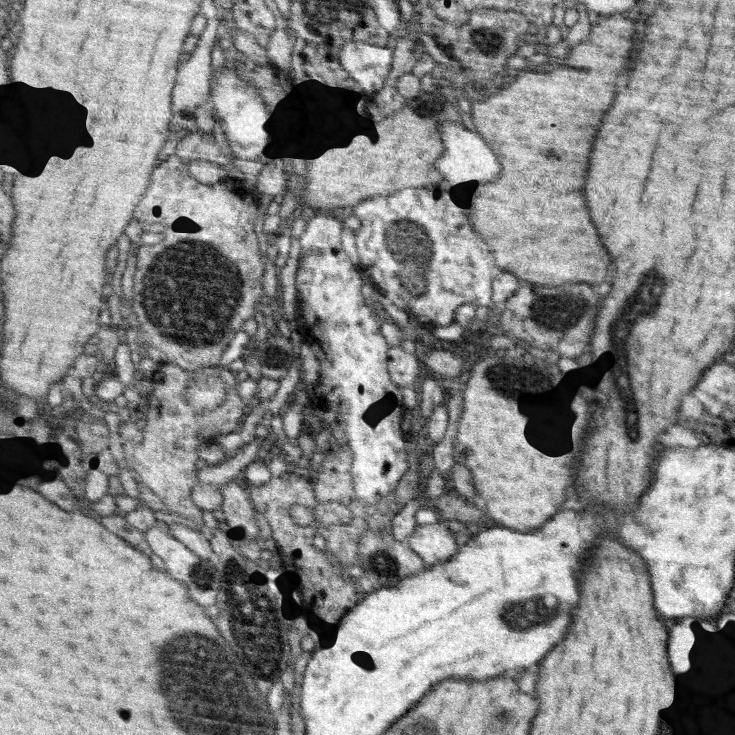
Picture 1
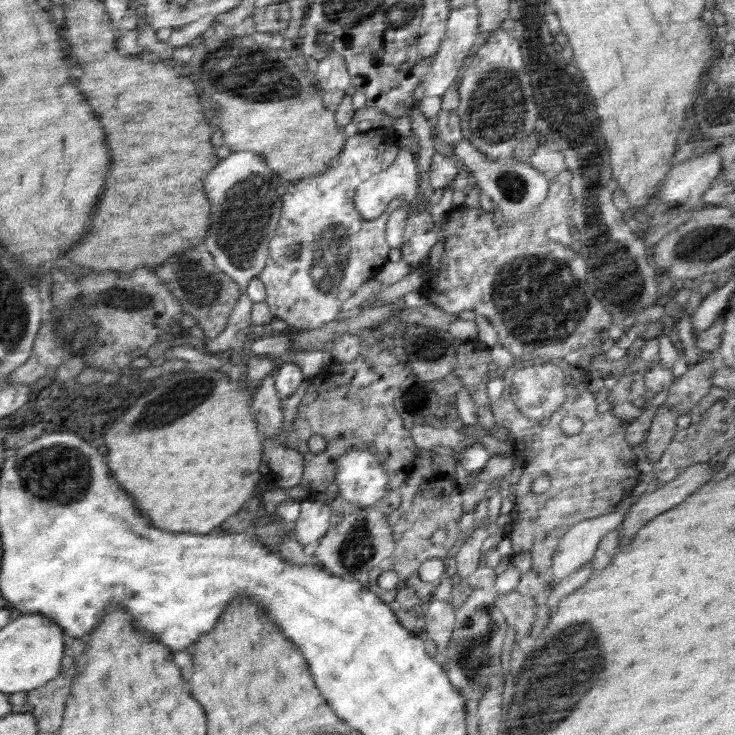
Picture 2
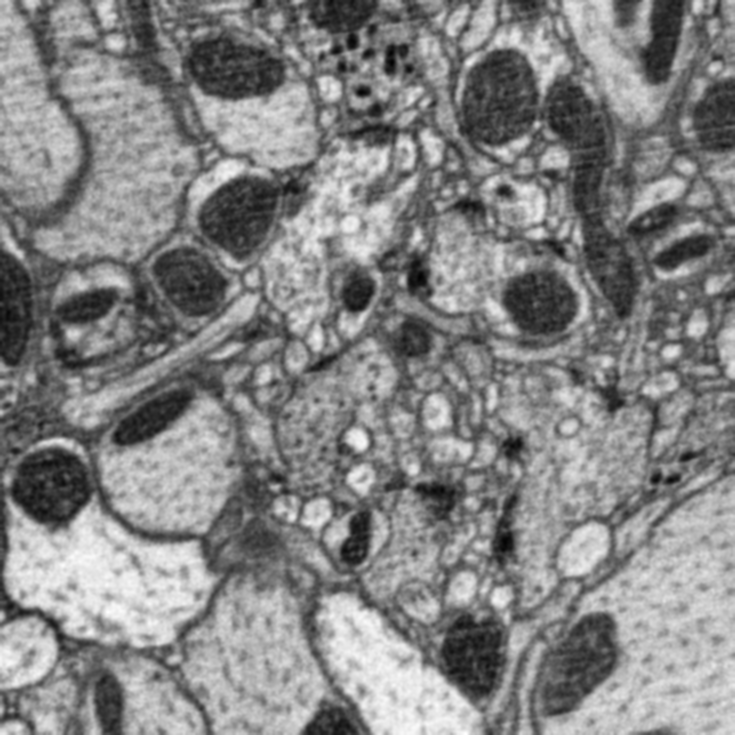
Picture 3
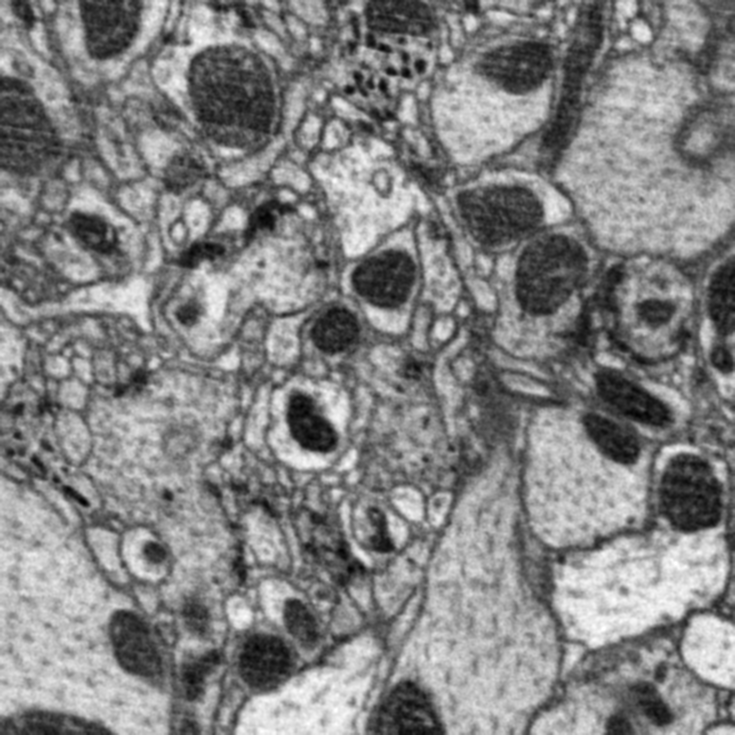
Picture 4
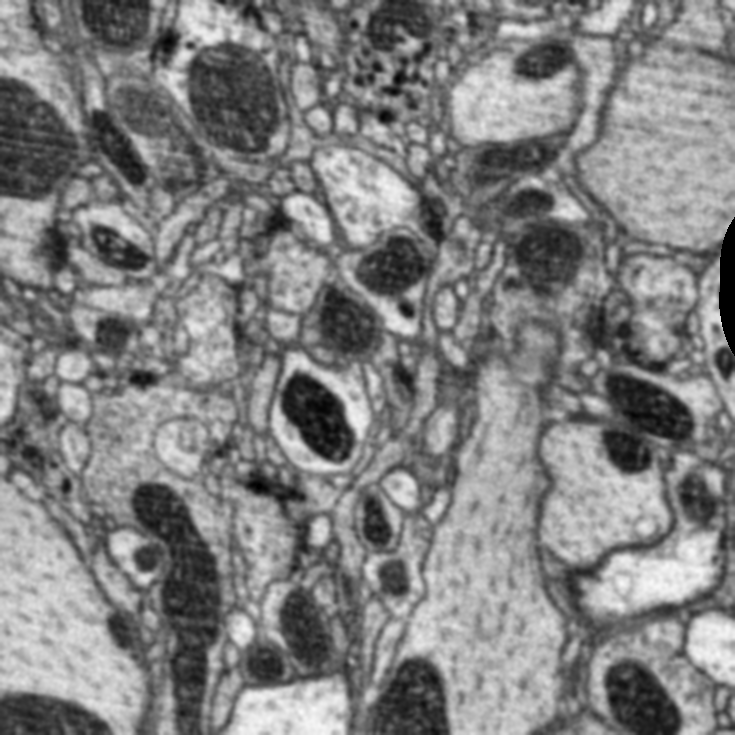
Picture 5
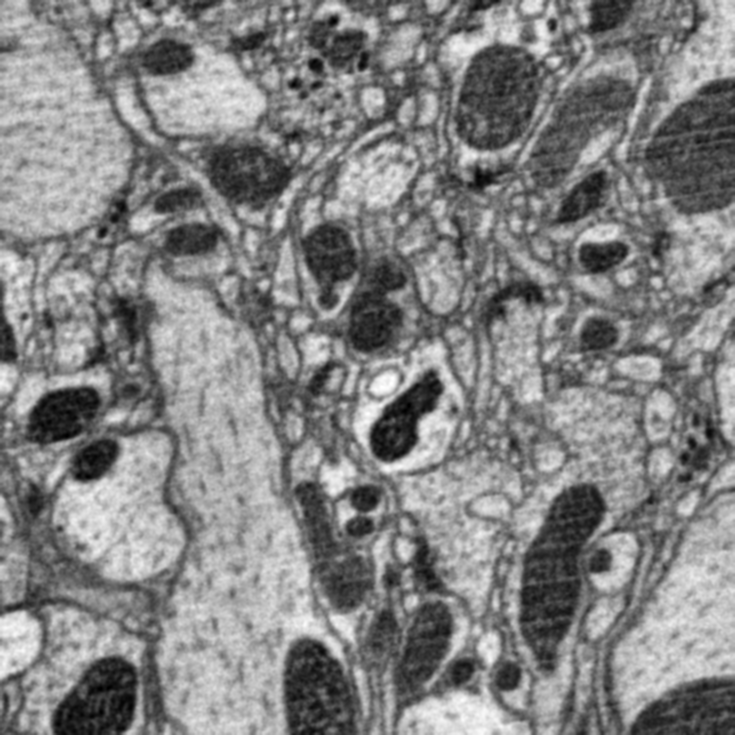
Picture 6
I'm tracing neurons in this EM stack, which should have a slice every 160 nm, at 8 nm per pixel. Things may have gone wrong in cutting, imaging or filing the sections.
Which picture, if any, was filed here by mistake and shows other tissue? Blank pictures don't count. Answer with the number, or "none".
none

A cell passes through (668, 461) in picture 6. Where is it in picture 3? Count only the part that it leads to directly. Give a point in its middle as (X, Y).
(670, 415)

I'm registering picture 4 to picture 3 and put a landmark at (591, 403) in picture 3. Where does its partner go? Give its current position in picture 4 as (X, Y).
(143, 403)

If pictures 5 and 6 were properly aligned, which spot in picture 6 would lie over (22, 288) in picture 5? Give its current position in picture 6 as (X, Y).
(712, 288)

